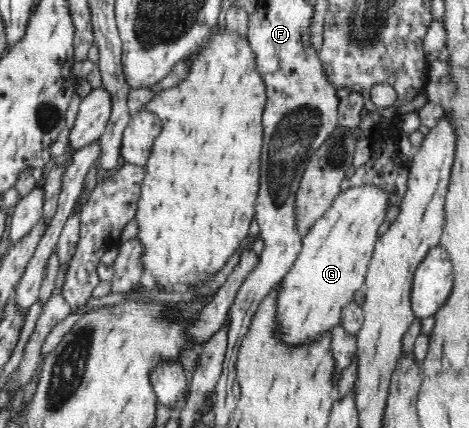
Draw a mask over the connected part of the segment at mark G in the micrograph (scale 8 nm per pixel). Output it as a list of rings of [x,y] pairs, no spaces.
[[[379,185],[354,186],[340,192],[333,205],[313,224],[309,234],[302,238],[302,249],[289,273],[279,284],[277,294],[278,336],[282,344],[309,345],[321,338],[321,333],[330,333],[340,325],[342,310],[349,303],[357,289],[364,288],[366,275],[374,247],[378,242],[378,230],[386,221],[389,195]]]

